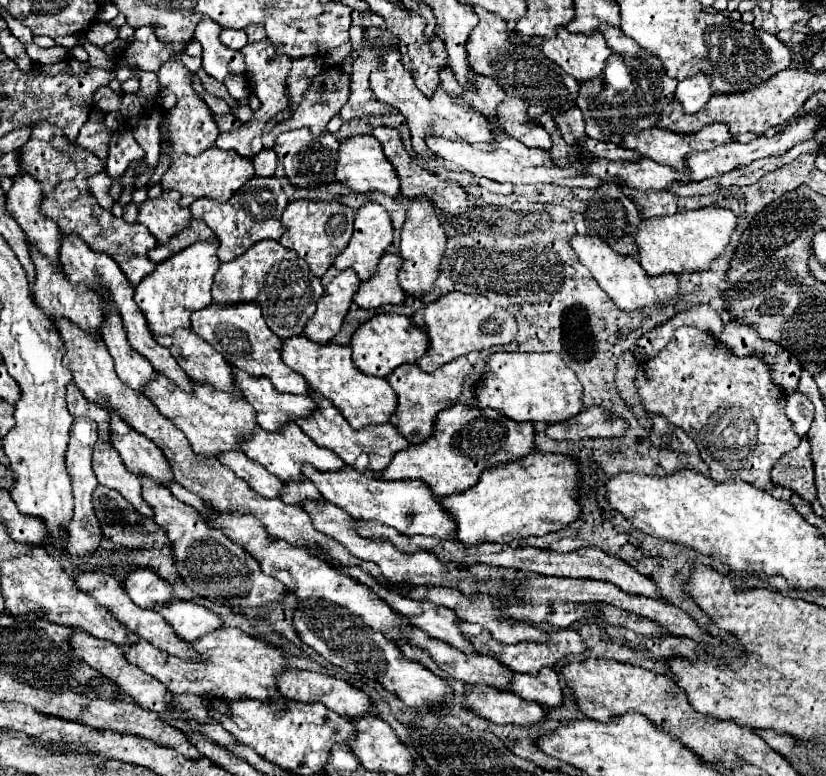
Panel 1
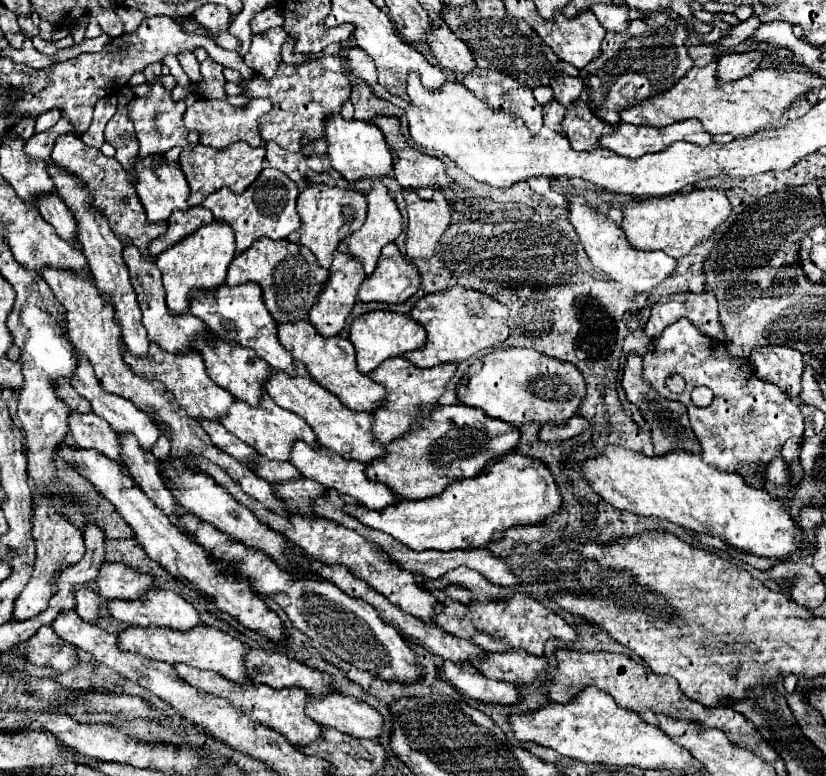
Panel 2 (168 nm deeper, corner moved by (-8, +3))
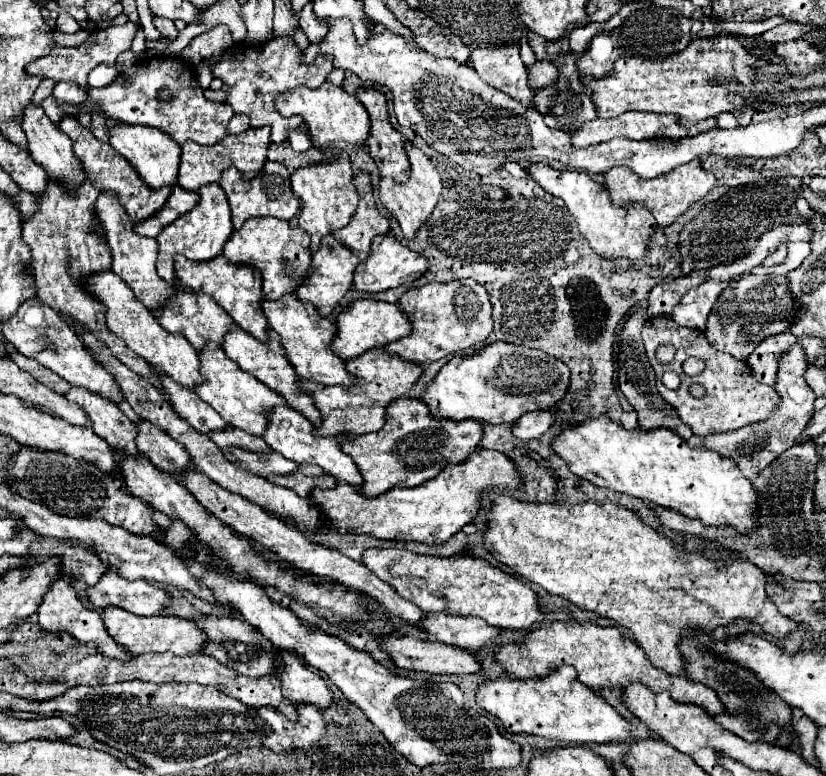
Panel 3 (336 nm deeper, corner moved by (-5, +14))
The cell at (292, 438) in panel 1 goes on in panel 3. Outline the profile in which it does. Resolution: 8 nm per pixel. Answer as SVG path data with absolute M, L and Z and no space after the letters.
M207 344L199 354L199 360L205 384L197 388L197 396L209 406L213 406L221 414L221 418L233 428L241 428L261 438L269 424L269 412L279 404L287 404L285 398L273 392L267 384L259 382L255 376L241 370L239 364L235 360L229 360L229 356L225 356L225 352L217 344Z

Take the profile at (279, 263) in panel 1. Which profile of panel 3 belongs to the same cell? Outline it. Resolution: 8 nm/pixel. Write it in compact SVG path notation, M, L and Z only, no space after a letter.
M251 218L243 224L241 230L235 230L223 248L223 256L231 264L257 268L263 276L263 296L265 300L281 300L285 294L295 294L295 290L305 282L305 276L311 268L311 252L307 248L309 236L291 228L285 220L275 218Z

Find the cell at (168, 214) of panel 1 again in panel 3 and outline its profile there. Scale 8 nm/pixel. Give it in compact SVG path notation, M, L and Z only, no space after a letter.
M119 124L109 132L111 146L137 170L139 178L151 188L159 190L163 186L177 186L177 168L179 168L179 154L181 146L171 140L171 136L165 136L165 132L159 132L159 128L153 126L129 126Z

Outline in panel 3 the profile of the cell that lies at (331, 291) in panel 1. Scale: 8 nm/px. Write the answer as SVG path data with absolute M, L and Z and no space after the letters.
M331 234L325 236L321 240L319 250L313 254L313 262L311 262L311 270L309 270L307 280L295 292L297 298L301 302L311 302L319 310L319 314L327 318L333 312L333 308L341 302L345 292L351 290L357 264L359 264L359 258L353 256L353 252L349 252L349 248L345 248L341 242L337 242Z

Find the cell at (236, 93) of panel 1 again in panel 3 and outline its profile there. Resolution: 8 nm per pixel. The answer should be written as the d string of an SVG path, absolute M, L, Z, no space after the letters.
M125 22L123 26L111 26L111 28L105 28L105 30L97 30L91 34L89 40L85 40L83 44L79 44L77 48L61 48L61 46L55 46L51 50L51 54L43 56L43 58L37 58L35 62L31 62L25 72L33 74L33 76L43 76L43 80L53 80L53 82L75 82L79 84L81 88L89 88L87 84L87 76L89 72L97 66L97 64L111 64L115 66L117 62L117 56L131 50L131 42L135 38L139 30L139 24L133 24L133 22Z

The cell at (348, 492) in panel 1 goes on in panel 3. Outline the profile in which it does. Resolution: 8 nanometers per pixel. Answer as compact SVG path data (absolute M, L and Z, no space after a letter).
M277 406L273 408L273 412L269 414L269 426L263 434L263 440L279 454L283 454L287 460L293 460L297 464L317 464L321 466L327 474L331 474L333 478L337 478L339 482L347 482L355 488L363 486L363 478L359 474L357 464L353 464L353 460L341 450L339 442L331 436L323 438L323 436L315 436L315 426L305 420L305 416L301 416L297 410L291 410L289 406Z

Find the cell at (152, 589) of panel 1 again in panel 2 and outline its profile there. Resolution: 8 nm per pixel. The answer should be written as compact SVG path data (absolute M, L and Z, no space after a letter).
M104 563L98 569L96 585L100 597L104 599L136 599L154 587L148 575L140 575L124 563Z

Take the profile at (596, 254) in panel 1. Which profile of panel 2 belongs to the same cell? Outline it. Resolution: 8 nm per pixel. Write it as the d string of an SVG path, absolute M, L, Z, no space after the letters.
M566 195L566 199L568 199L568 213L570 213L568 219L574 225L578 237L580 237L580 243L584 245L590 261L598 269L602 269L610 279L614 279L620 285L632 287L636 291L648 291L650 287L654 287L656 283L664 281L666 277L670 277L674 273L676 259L664 255L664 251L644 253L644 251L634 249L628 243L622 227L618 227L612 219L608 219L608 215L596 213L596 209L592 209L584 197Z

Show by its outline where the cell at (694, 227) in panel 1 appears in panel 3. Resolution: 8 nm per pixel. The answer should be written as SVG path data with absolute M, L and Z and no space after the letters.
M693 160L685 166L677 166L673 172L657 176L653 180L641 180L629 168L611 168L605 174L605 188L613 204L617 204L619 208L627 208L629 204L643 202L649 208L649 212L657 218L657 224L661 228L671 226L675 218L685 214L695 202L701 202L715 186L717 186L717 178L711 172L705 172L699 160Z

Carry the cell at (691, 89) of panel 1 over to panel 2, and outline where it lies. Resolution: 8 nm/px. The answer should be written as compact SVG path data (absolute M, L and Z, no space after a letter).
M762 51L722 55L718 59L718 79L722 83L726 83L726 81L736 81L740 77L746 77L754 69L758 69L762 61L764 61L764 53Z

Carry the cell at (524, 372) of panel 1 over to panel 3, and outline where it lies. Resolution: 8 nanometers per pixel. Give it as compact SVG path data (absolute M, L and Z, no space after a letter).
M493 342L473 356L453 356L427 386L421 400L427 402L437 418L473 418L489 424L513 424L525 412L553 410L567 394L569 382L571 370L565 362L541 350Z

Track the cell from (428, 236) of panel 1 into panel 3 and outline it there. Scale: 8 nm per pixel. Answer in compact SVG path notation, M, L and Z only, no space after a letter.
M411 148L409 152L409 162L411 162L411 178L405 184L397 184L393 178L383 178L381 180L381 200L385 204L385 208L397 218L397 222L401 224L401 230L405 234L405 238L413 238L417 234L417 230L421 228L421 224L425 224L425 220L433 214L439 196L441 196L441 178L439 172L435 168L435 164L431 162L429 156L425 156L421 150Z

